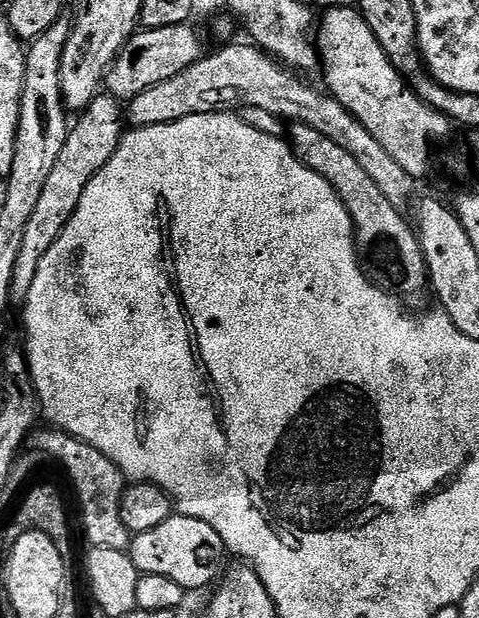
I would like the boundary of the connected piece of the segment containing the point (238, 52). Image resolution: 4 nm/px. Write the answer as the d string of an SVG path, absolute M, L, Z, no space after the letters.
M223 44L212 52L204 53L197 64L189 64L185 72L177 72L169 80L161 84L153 84L153 88L145 88L141 96L130 99L125 106L125 118L132 127L156 126L181 120L185 116L213 114L226 111L228 108L265 108L265 112L273 112L273 116L282 118L288 123L300 122L309 128L317 128L321 136L329 136L336 144L341 144L361 168L373 179L373 184L384 194L393 208L401 211L416 197L417 179L409 176L393 156L385 149L385 144L343 107L326 89L318 90L307 82L302 82L298 73L280 64L270 54L254 44L235 46Z

